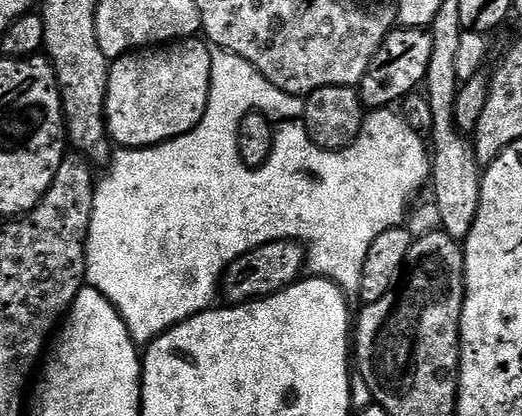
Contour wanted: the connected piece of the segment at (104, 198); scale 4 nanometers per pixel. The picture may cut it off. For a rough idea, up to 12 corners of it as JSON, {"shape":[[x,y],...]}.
{"shape":[[216,45],[196,129],[98,178],[86,284],[139,347],[270,241],[358,298],[433,173],[368,112],[251,169],[241,119],[303,112]]}

